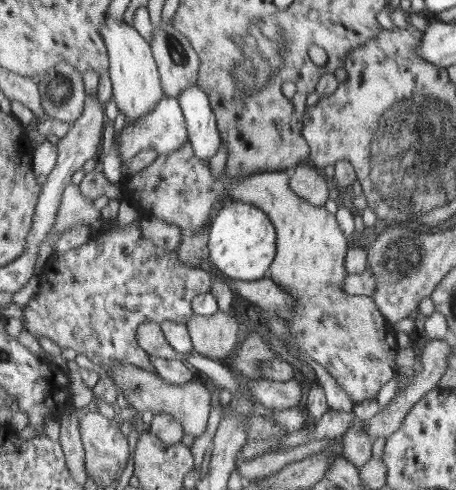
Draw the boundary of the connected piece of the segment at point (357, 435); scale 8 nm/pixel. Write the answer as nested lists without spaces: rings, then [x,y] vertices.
[[[356,416],[352,426],[341,437],[345,460],[352,463],[358,470],[373,457],[373,441],[368,434],[362,432],[362,427],[364,427],[364,421]]]

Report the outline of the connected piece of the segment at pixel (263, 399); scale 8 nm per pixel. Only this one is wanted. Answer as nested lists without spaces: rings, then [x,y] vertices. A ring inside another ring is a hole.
[[[294,378],[287,381],[270,379],[248,379],[248,388],[252,390],[254,399],[269,409],[290,409],[302,398],[302,386]]]

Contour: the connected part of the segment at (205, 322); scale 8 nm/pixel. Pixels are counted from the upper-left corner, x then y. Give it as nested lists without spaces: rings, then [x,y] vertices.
[[[216,311],[211,315],[197,315],[193,313],[191,320],[186,322],[188,332],[193,344],[193,352],[199,353],[215,360],[227,361],[232,350],[238,348],[238,322],[230,313]]]

